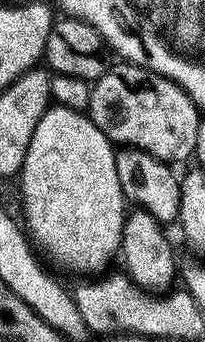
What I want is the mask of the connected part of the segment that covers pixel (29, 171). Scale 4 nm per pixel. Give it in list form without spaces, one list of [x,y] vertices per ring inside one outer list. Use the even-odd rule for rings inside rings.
[[[50,106],[45,111],[43,118],[39,118],[39,126],[35,126],[35,134],[31,134],[31,146],[27,146],[27,158],[23,158],[23,166],[19,173],[19,181],[21,180],[21,204],[25,207],[25,222],[23,221],[24,231],[27,233],[28,239],[32,241],[38,249],[42,248],[59,267],[65,272],[78,272],[78,277],[93,278],[98,274],[104,273],[112,260],[118,259],[121,251],[121,239],[123,238],[123,226],[127,215],[127,201],[123,190],[119,186],[119,173],[115,171],[115,158],[117,153],[113,141],[107,138],[107,134],[103,134],[103,130],[99,130],[99,126],[95,126],[95,122],[85,112],[76,112],[75,110],[67,110],[60,106]]]

